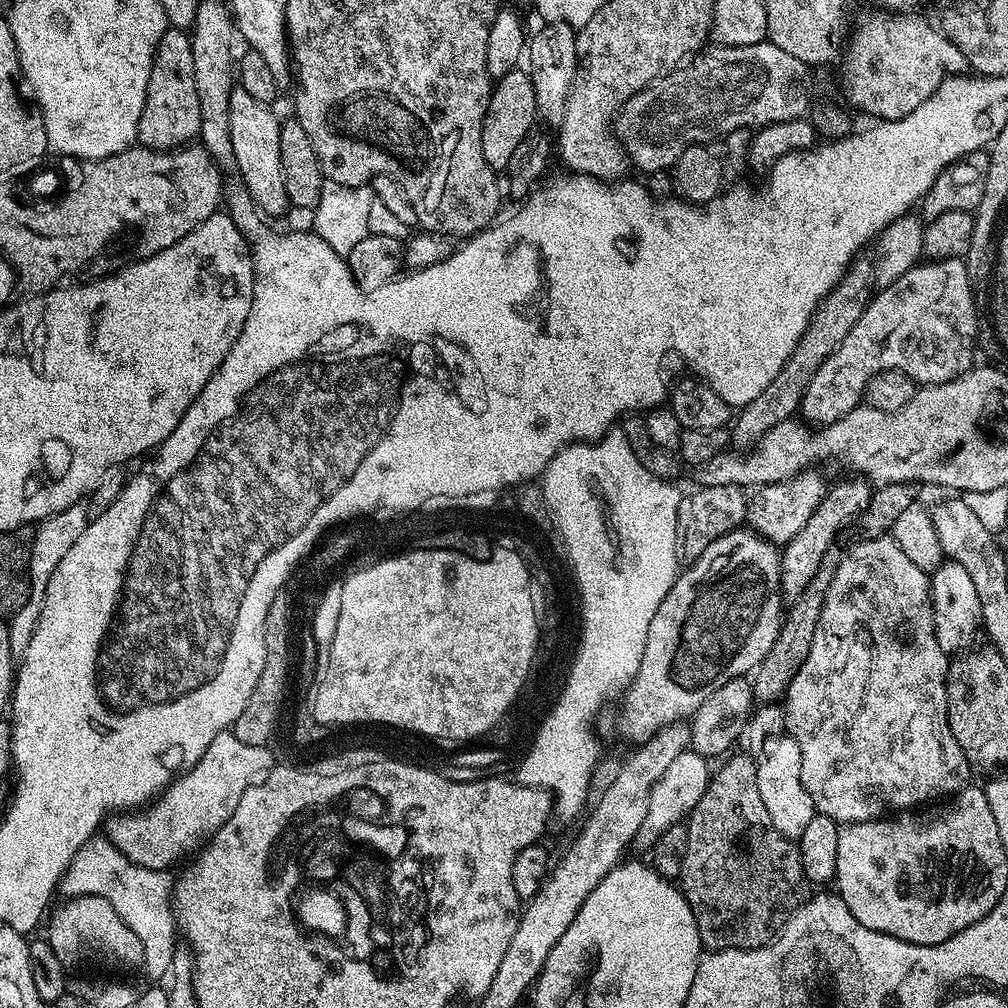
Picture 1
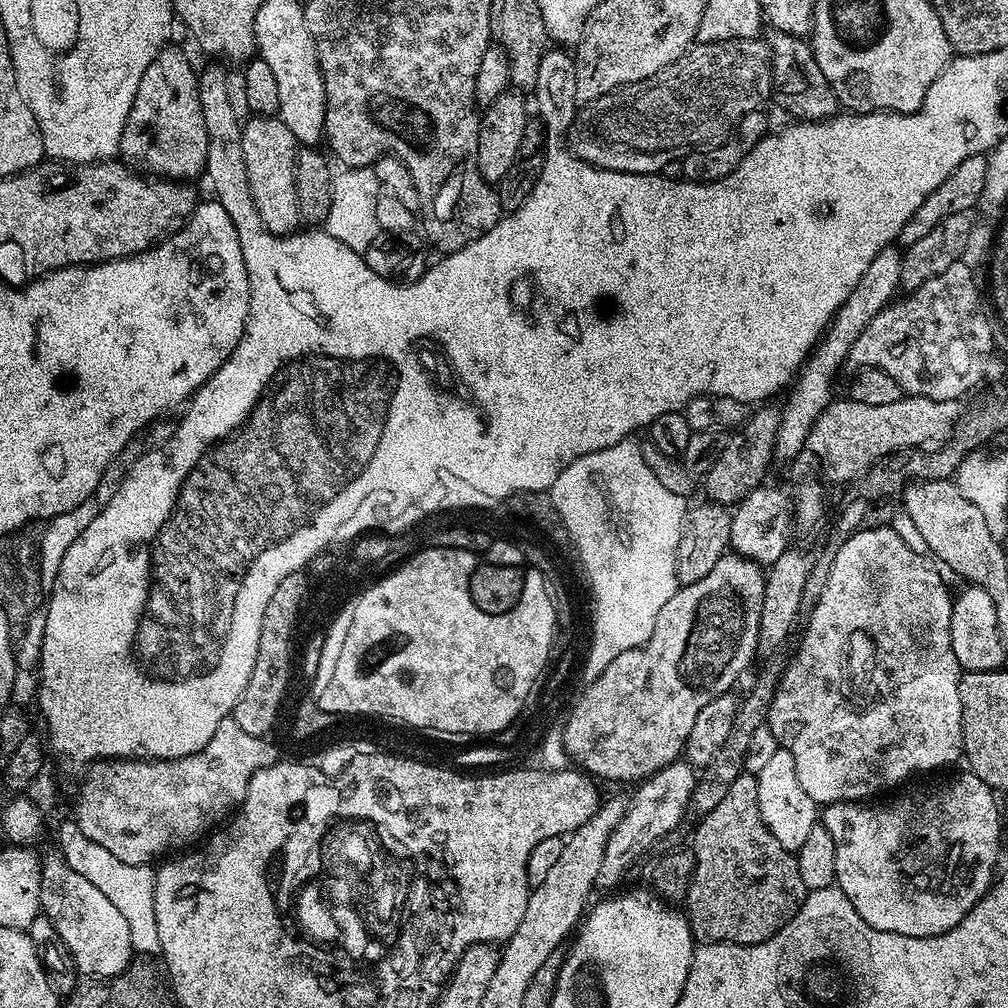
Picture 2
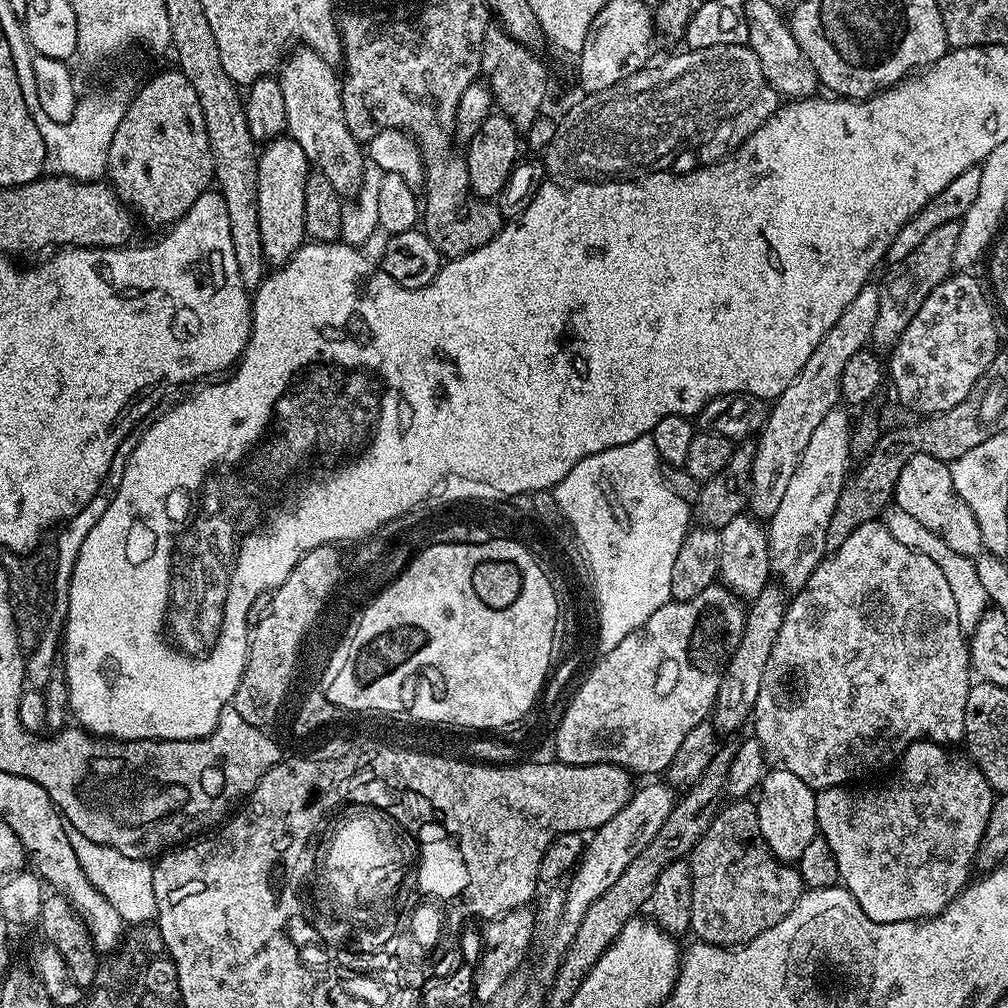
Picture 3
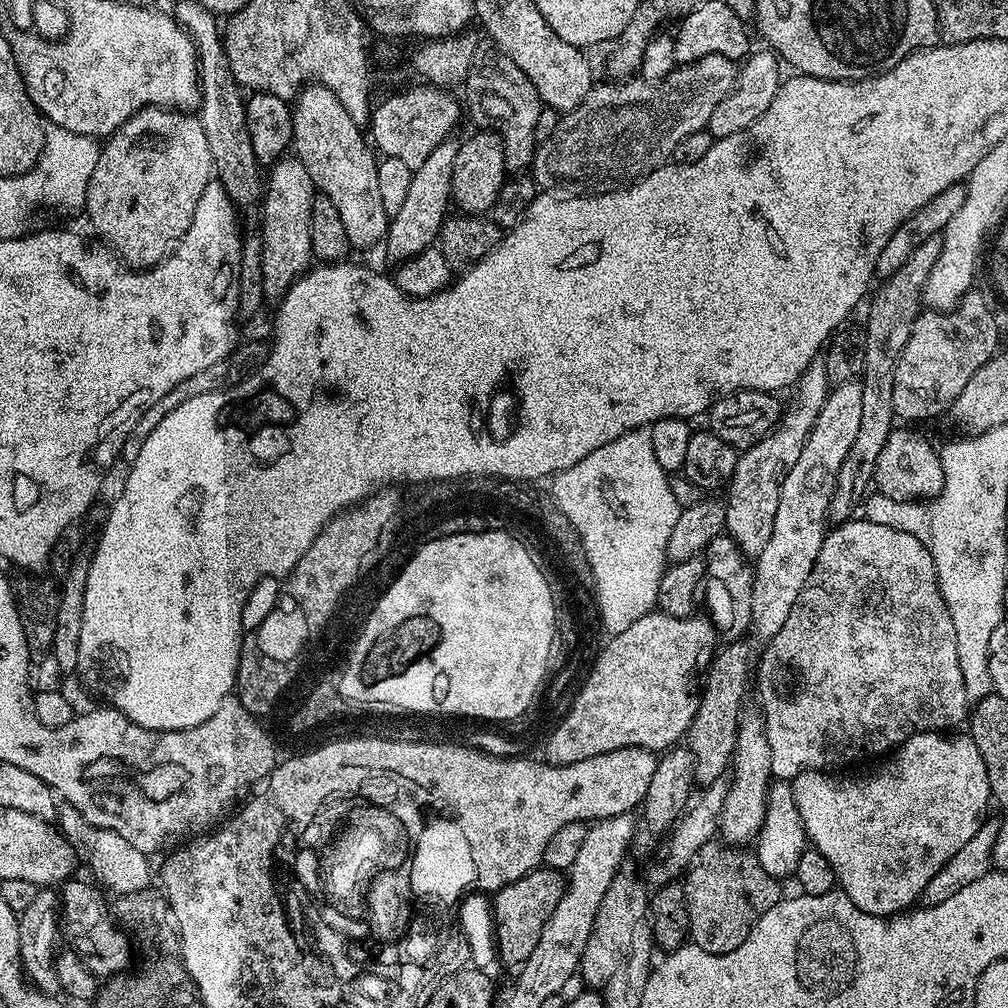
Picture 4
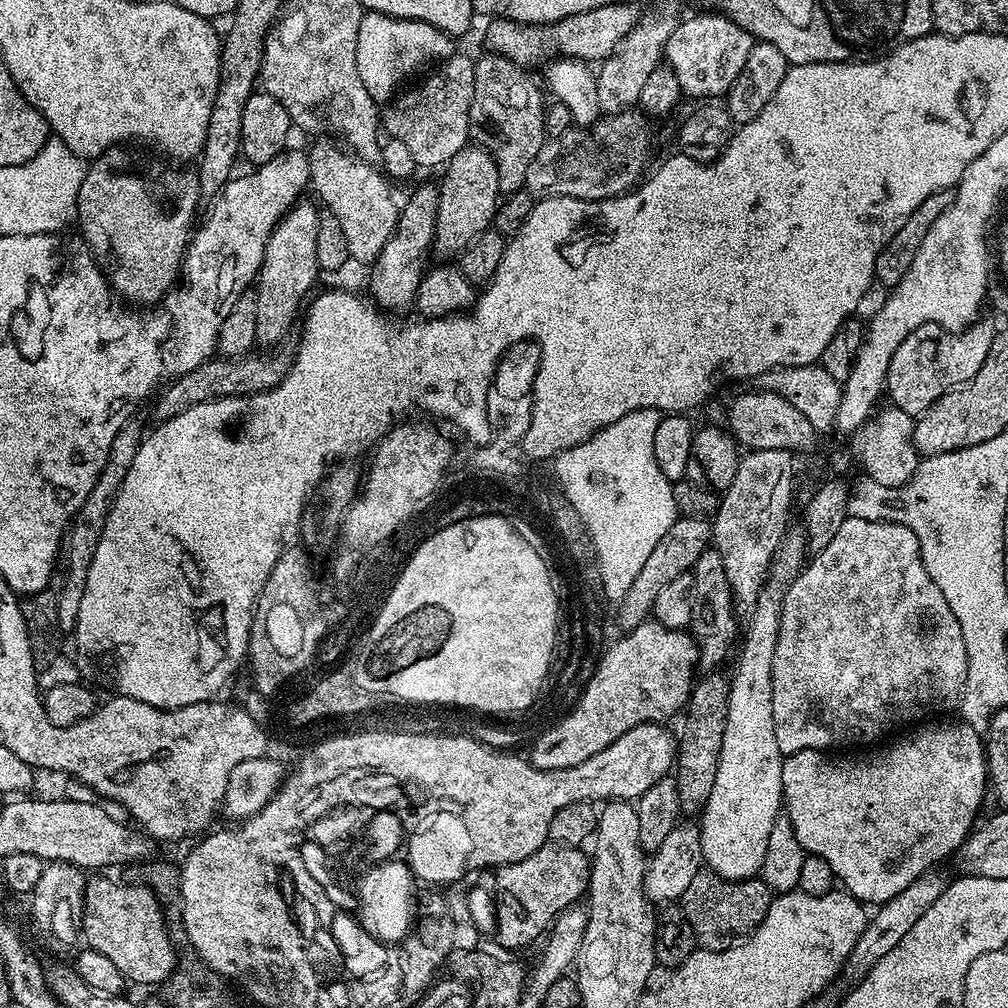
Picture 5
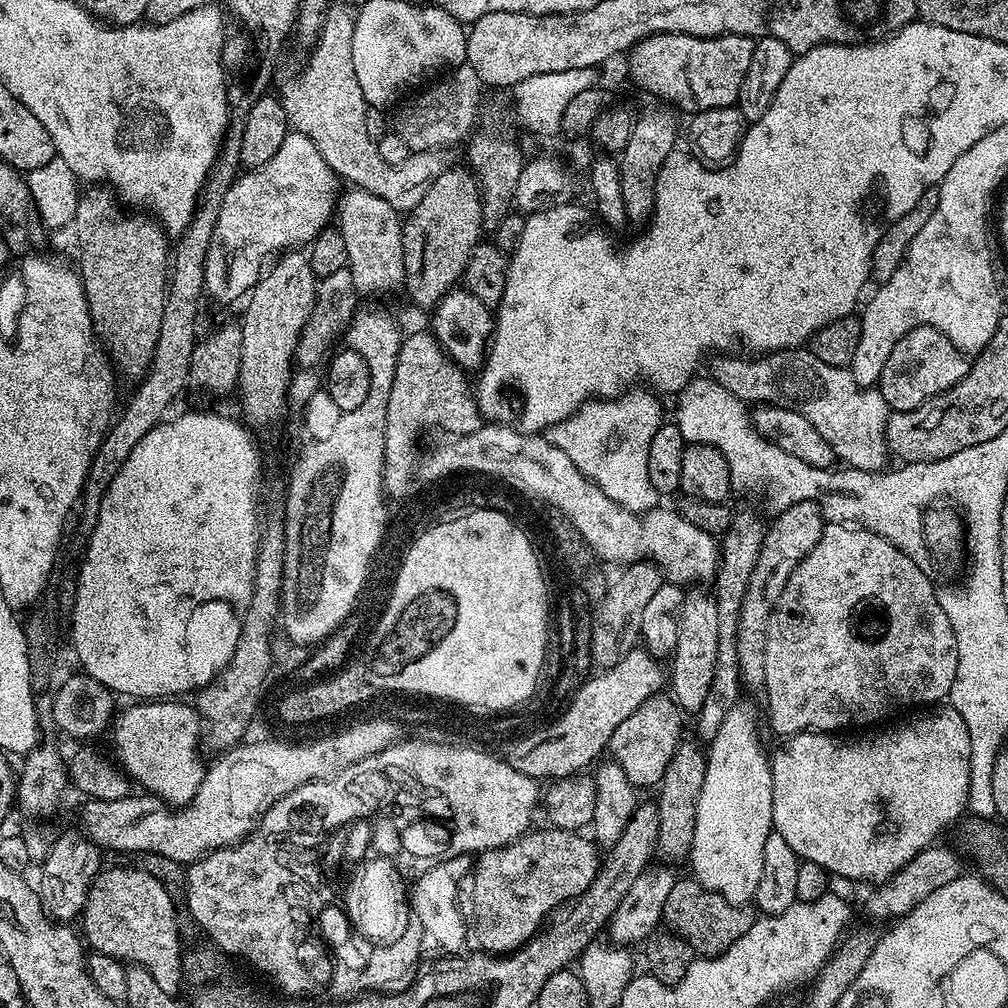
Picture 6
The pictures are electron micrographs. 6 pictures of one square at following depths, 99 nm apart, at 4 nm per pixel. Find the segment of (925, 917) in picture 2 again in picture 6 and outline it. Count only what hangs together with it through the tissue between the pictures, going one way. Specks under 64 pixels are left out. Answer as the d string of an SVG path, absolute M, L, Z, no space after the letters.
M936 706L931 710L921 711L913 720L905 724L896 724L893 728L881 727L872 730L869 736L856 734L853 740L843 740L840 734L827 732L800 732L787 741L785 748L771 753L772 762L772 827L784 841L790 845L790 850L799 856L801 861L809 860L822 866L831 875L845 875L855 882L865 880L868 886L885 884L894 874L905 868L918 854L933 847L936 840L960 815L965 815L970 794L970 730L966 730L966 722L962 722L962 714L951 706Z

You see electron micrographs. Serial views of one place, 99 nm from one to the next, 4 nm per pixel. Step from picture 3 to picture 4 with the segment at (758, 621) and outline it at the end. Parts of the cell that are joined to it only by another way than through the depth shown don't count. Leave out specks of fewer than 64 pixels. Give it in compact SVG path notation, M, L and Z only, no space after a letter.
M743 639L725 643L712 657L702 680L698 714L694 714L686 733L687 747L692 749L696 763L696 784L707 786L721 779L729 771L740 718L746 711L744 699L750 696L750 681L754 676L754 654Z

